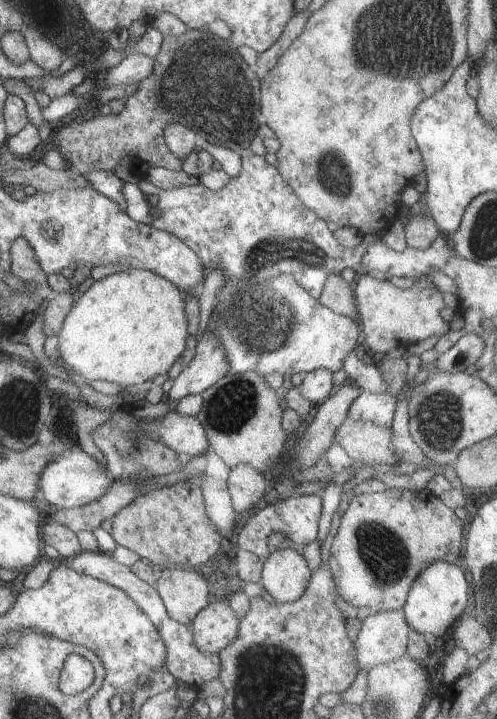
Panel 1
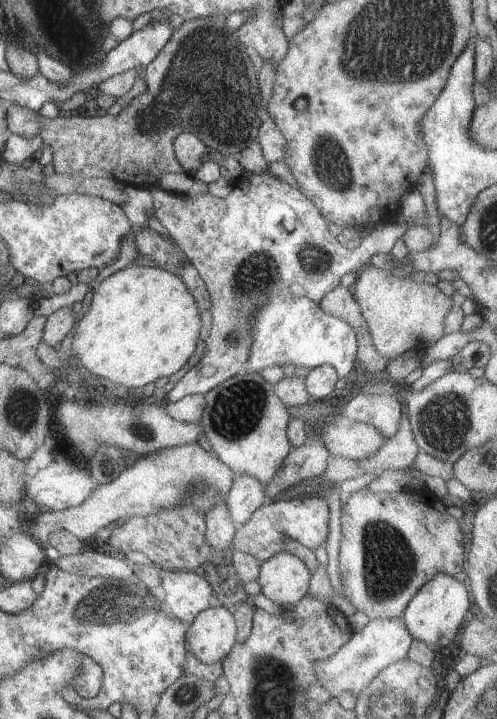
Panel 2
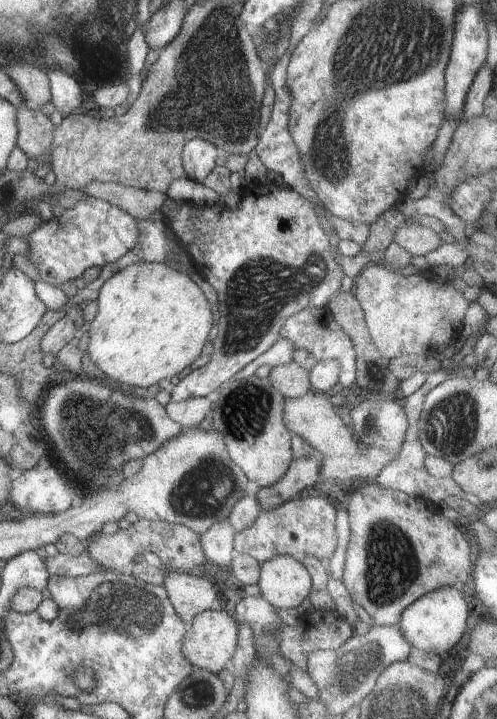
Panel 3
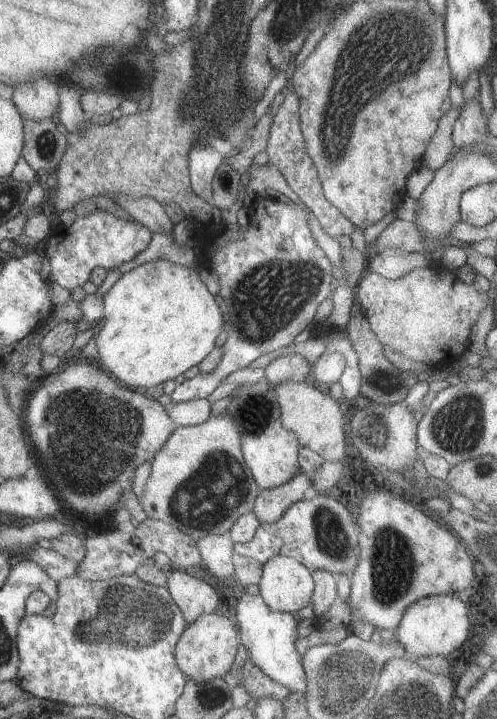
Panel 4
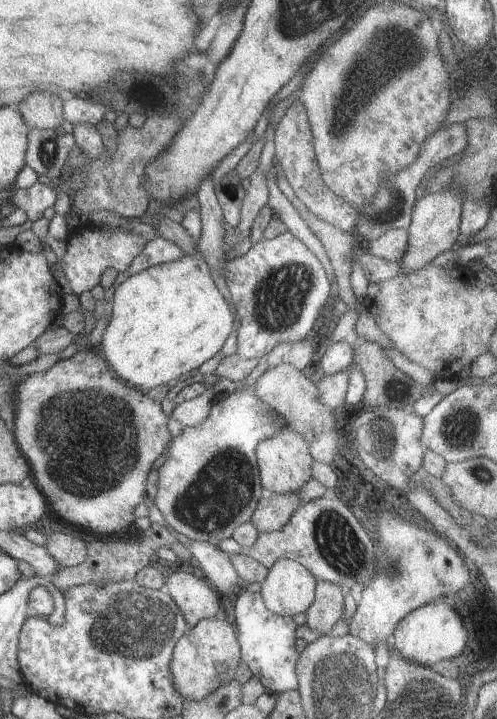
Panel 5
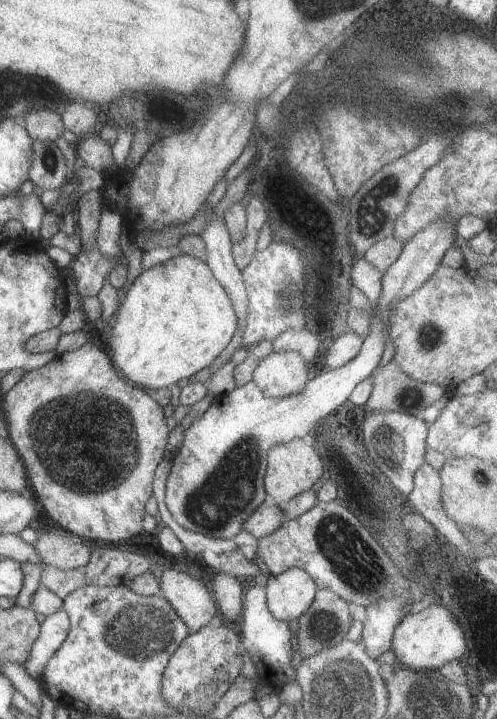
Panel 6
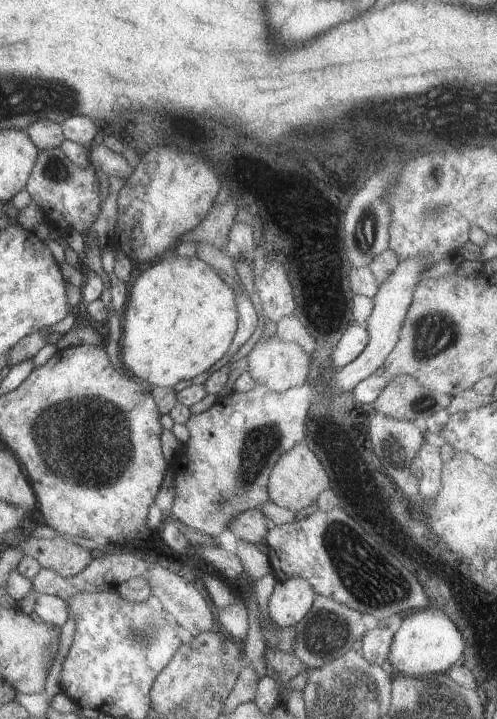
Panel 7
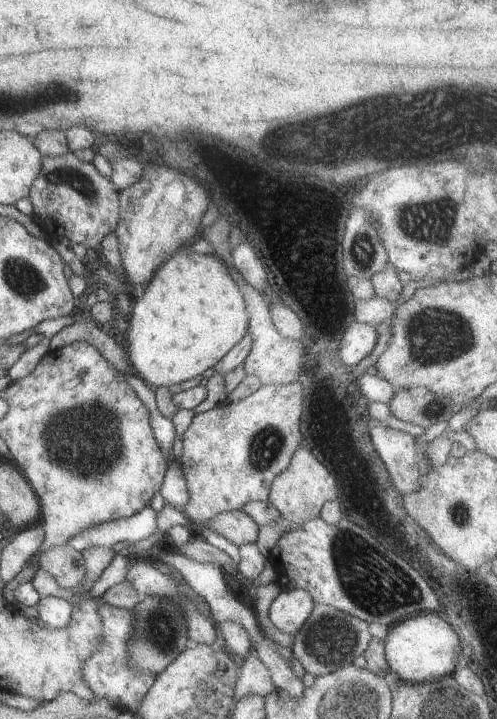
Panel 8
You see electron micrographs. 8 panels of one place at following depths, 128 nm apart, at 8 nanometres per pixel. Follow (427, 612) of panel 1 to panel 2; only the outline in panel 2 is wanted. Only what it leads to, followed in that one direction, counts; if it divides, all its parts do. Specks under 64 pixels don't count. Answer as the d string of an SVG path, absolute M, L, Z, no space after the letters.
M438 573L419 588L418 594L404 609L401 619L414 639L436 648L436 646L448 646L456 638L458 630L468 619L468 608L470 608L470 600L462 577Z

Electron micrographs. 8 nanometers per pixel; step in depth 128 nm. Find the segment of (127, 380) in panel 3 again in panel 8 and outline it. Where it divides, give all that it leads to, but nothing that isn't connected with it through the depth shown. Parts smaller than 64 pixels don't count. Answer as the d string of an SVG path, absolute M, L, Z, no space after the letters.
M189 245L178 250L153 274L136 304L128 308L132 312L131 337L125 344L133 372L155 389L200 376L226 356L249 332L246 305L237 282L215 254L194 252Z

